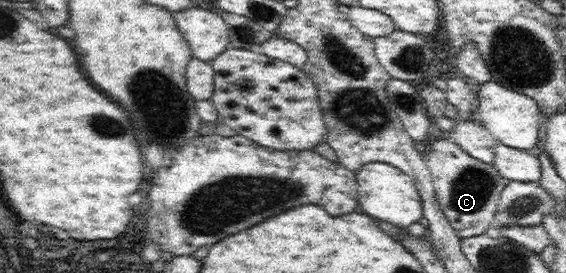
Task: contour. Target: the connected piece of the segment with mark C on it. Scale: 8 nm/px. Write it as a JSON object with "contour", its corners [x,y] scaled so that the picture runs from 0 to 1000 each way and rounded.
{"contour":[[[799,505],[761,520],[751,597],[760,615],[761,659],[786,799],[806,839],[813,872],[850,861],[875,813],[885,707],[896,663],[883,645],[871,597],[857,597],[820,557]]]}

